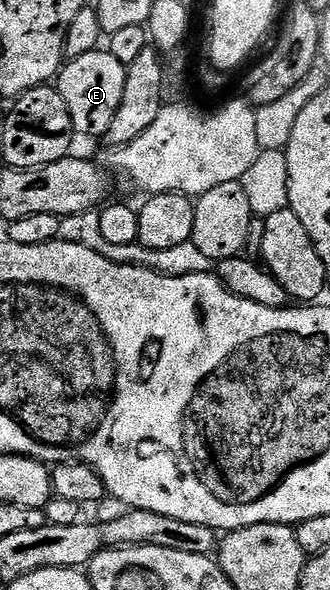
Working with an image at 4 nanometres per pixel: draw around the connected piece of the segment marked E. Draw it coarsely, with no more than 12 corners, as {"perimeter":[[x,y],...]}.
{"perimeter":[[105,48],[55,79],[78,135],[100,139],[123,104],[126,69]]}

